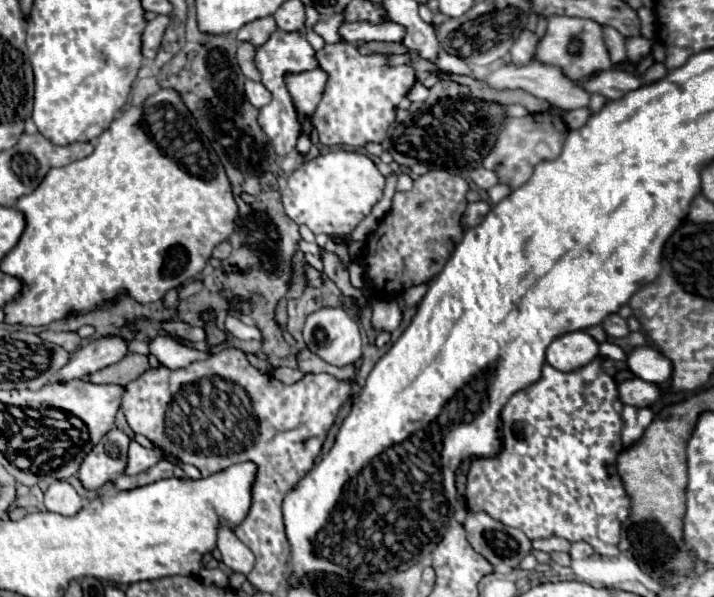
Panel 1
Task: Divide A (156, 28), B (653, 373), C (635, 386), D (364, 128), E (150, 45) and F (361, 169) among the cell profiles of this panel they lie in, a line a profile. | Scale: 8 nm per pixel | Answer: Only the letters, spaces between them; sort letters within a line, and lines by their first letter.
A E
B
C
D
F

